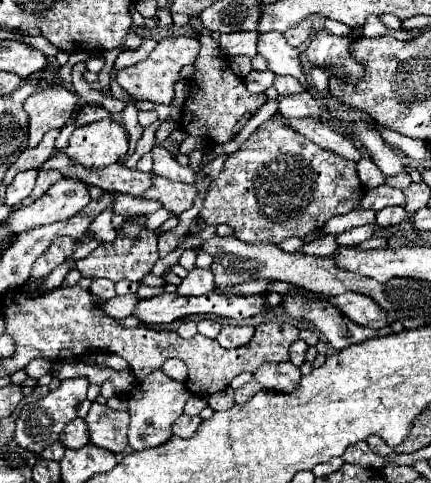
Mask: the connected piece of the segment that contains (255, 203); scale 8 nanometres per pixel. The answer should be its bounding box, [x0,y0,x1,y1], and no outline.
[201,112,365,244]

